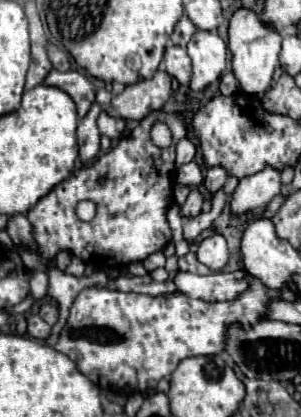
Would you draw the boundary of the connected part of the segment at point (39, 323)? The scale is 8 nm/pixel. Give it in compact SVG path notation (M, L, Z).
M31 314L27 318L27 332L29 336L33 338L39 338L39 340L47 340L51 336L51 326L37 314Z

